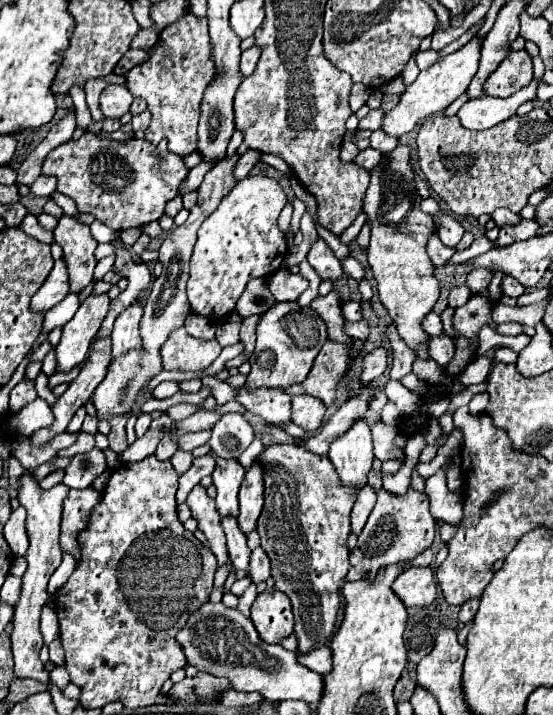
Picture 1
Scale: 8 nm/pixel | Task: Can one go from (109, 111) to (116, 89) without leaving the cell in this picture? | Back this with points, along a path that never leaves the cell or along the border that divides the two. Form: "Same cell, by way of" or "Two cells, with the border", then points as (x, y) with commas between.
Same cell, by way of (122, 105)

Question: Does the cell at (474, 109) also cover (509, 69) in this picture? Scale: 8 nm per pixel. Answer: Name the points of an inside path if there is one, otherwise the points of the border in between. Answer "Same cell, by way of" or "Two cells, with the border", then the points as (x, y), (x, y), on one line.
Two cells, with the border (485, 95), (507, 98), (530, 84), (535, 78)

